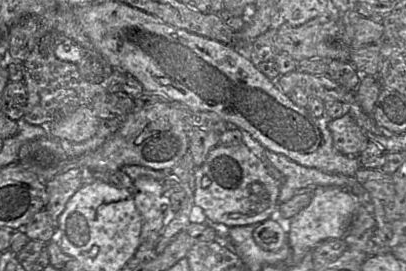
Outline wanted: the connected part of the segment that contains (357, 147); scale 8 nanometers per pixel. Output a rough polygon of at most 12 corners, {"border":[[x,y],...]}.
{"border":[[348,113],[329,119],[335,148],[359,156],[369,139]]}

